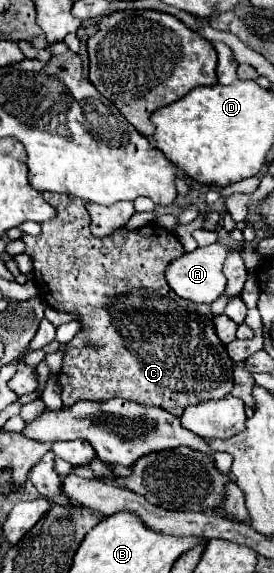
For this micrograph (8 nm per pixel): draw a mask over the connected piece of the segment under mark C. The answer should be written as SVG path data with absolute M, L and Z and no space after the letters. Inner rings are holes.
M44 191L42 197L56 209L56 217L42 223L42 233L38 237L22 237L26 243L24 253L32 257L34 279L42 299L56 311L76 313L82 325L76 337L66 345L64 365L58 375L63 407L71 407L79 400L106 401L120 397L142 405L162 407L180 417L188 405L226 397L234 385L234 361L216 335L210 305L178 297L164 277L168 263L184 255L184 247L174 233L150 223L136 231L118 229L110 237L94 237L88 227L90 217L82 199L50 191ZM88 339L92 347L84 347Z

